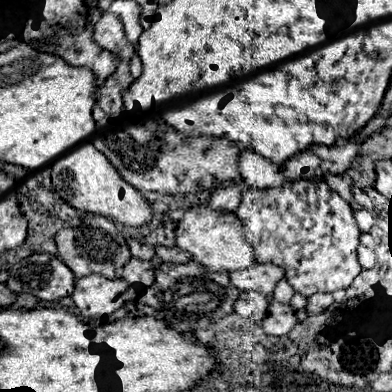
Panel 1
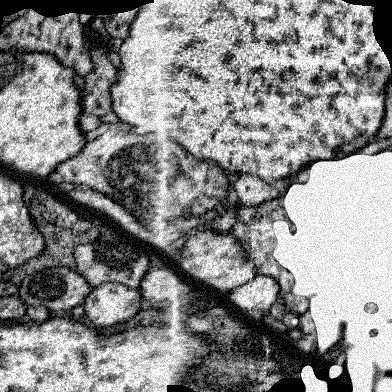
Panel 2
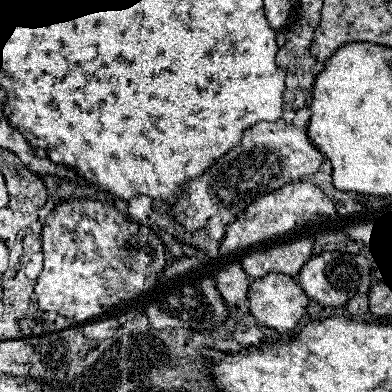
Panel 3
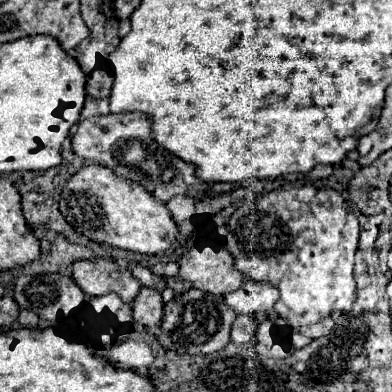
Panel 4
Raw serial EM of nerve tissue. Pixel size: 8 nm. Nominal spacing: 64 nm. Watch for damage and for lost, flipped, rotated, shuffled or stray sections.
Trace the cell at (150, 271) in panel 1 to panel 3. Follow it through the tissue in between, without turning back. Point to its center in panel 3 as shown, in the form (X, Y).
(231, 284)

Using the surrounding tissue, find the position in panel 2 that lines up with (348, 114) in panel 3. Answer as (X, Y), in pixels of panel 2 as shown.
(33, 127)

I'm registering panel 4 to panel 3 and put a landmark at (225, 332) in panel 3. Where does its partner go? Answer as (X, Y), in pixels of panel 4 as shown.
(157, 348)

